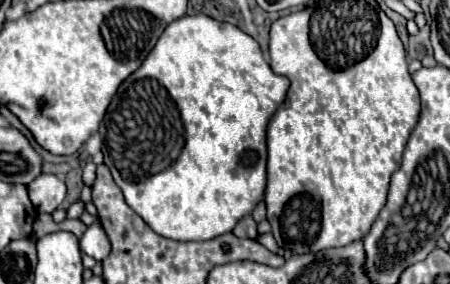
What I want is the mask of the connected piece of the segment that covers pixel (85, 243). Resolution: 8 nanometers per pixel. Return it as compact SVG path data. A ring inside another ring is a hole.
M93 223L87 227L83 237L79 239L79 247L85 255L93 257L95 261L103 261L105 255L109 255L109 239L99 223Z

